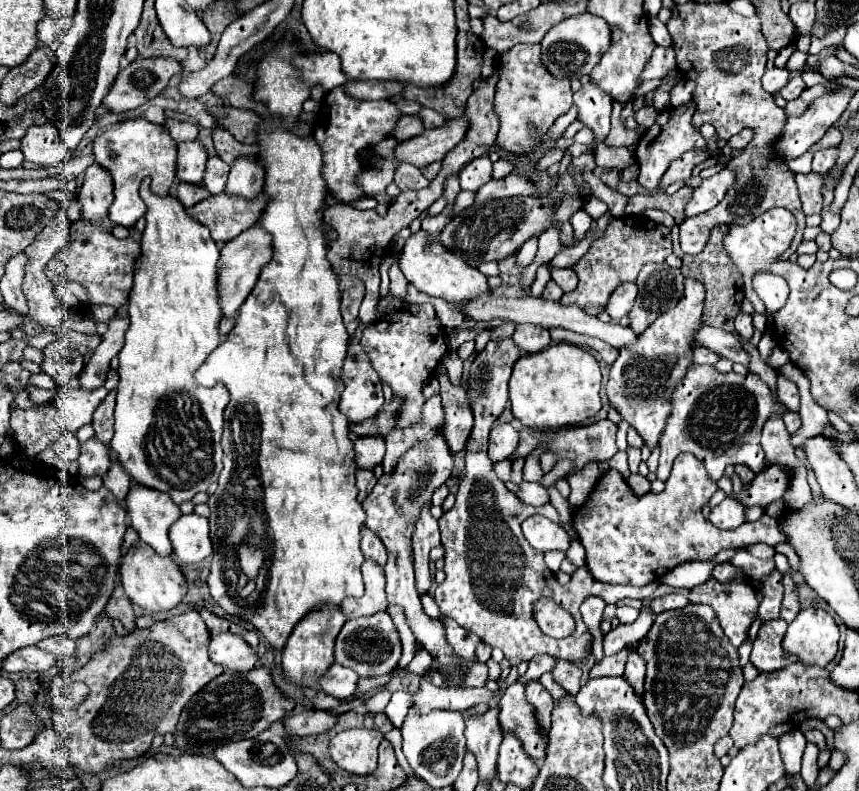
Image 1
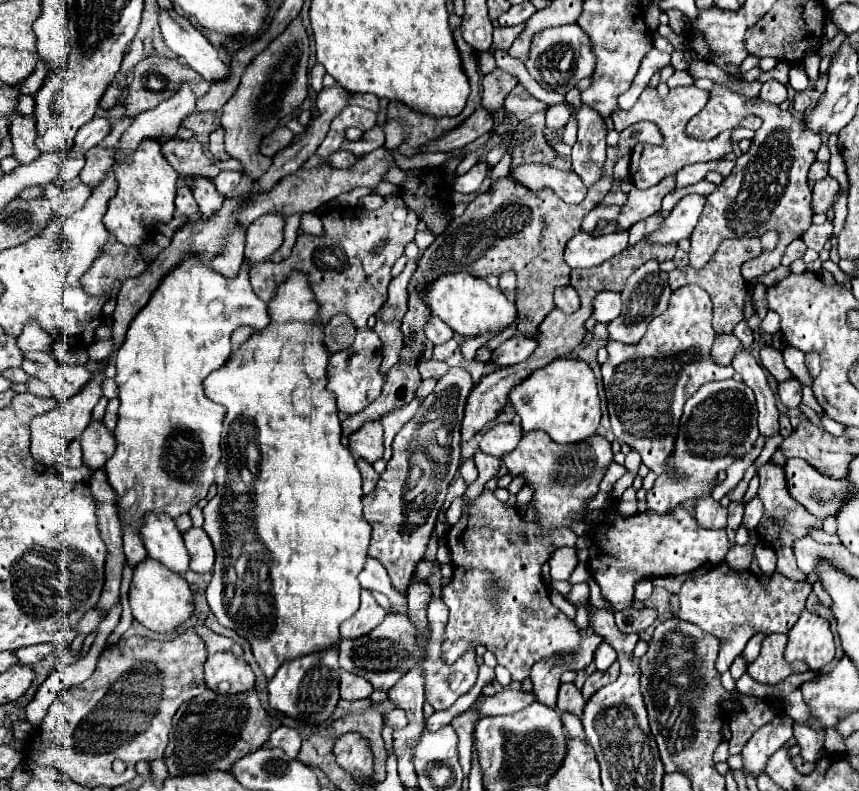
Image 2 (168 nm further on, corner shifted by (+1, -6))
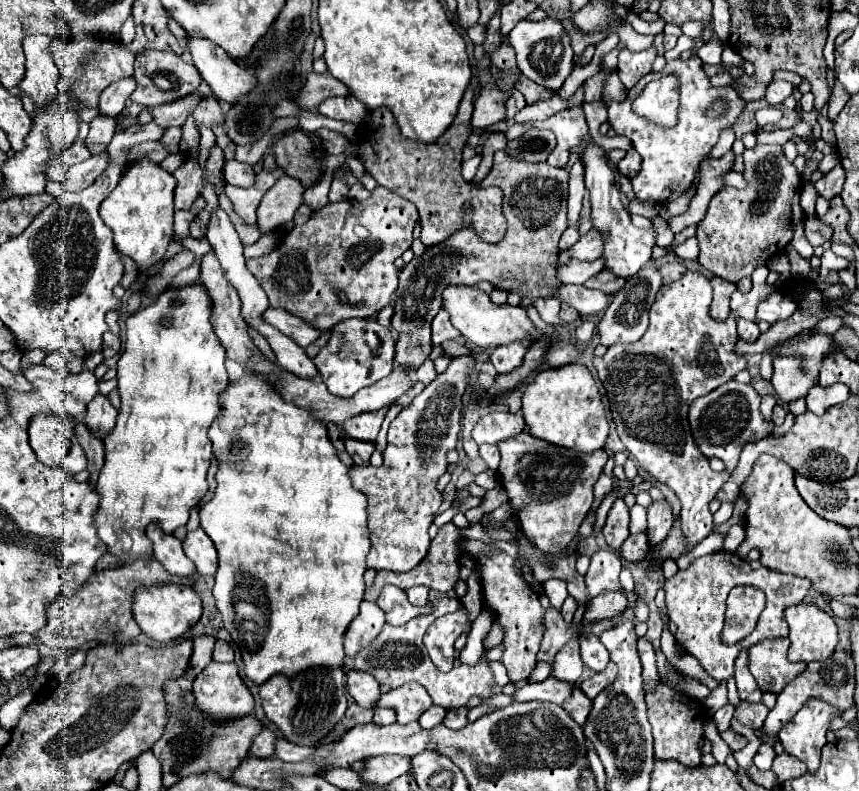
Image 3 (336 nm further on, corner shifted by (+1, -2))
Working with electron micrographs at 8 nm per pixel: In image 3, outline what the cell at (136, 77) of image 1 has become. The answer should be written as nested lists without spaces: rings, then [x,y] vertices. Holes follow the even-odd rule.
[[[143,51],[143,53],[139,53],[135,59],[135,79],[139,85],[131,93],[131,101],[145,105],[149,109],[181,99],[181,97],[193,93],[197,89],[197,85],[201,83],[199,71],[193,65],[185,63],[173,51]]]

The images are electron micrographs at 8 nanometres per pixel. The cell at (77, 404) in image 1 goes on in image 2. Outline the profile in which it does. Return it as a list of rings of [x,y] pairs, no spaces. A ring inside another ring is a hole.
[[[31,379],[31,381],[27,383],[27,389],[29,389],[33,395],[41,395],[41,397],[51,399],[51,391],[49,391],[47,385],[45,385],[43,381],[39,381],[39,379]]]

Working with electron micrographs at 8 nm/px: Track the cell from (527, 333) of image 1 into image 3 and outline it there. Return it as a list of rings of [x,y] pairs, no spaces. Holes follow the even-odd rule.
[[[519,341],[495,349],[491,353],[491,361],[493,361],[497,373],[505,375],[505,373],[511,373],[513,369],[517,369],[523,363],[525,351],[527,351],[527,347],[523,343],[519,343]]]

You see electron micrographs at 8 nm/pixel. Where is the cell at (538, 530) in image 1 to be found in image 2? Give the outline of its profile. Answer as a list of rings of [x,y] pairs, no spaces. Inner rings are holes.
[[[563,547],[555,549],[549,557],[549,567],[551,567],[551,579],[561,579],[567,581],[569,575],[573,573],[577,565],[577,553],[573,547]]]

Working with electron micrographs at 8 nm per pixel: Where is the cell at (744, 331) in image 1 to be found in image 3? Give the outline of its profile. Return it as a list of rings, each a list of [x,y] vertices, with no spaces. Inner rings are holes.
[[[739,319],[739,321],[737,321],[737,333],[739,333],[739,337],[741,337],[743,341],[753,343],[753,341],[757,341],[757,337],[759,337],[759,327],[757,327],[755,321]]]

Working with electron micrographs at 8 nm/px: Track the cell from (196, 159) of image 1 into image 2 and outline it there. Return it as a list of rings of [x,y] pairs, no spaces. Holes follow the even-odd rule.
[[[189,175],[189,179],[185,181],[185,185],[191,189],[193,197],[197,199],[199,203],[199,209],[201,209],[201,215],[211,215],[215,209],[219,209],[219,205],[223,203],[223,195],[219,195],[215,191],[215,185],[211,179],[207,177],[195,177],[195,175]]]

